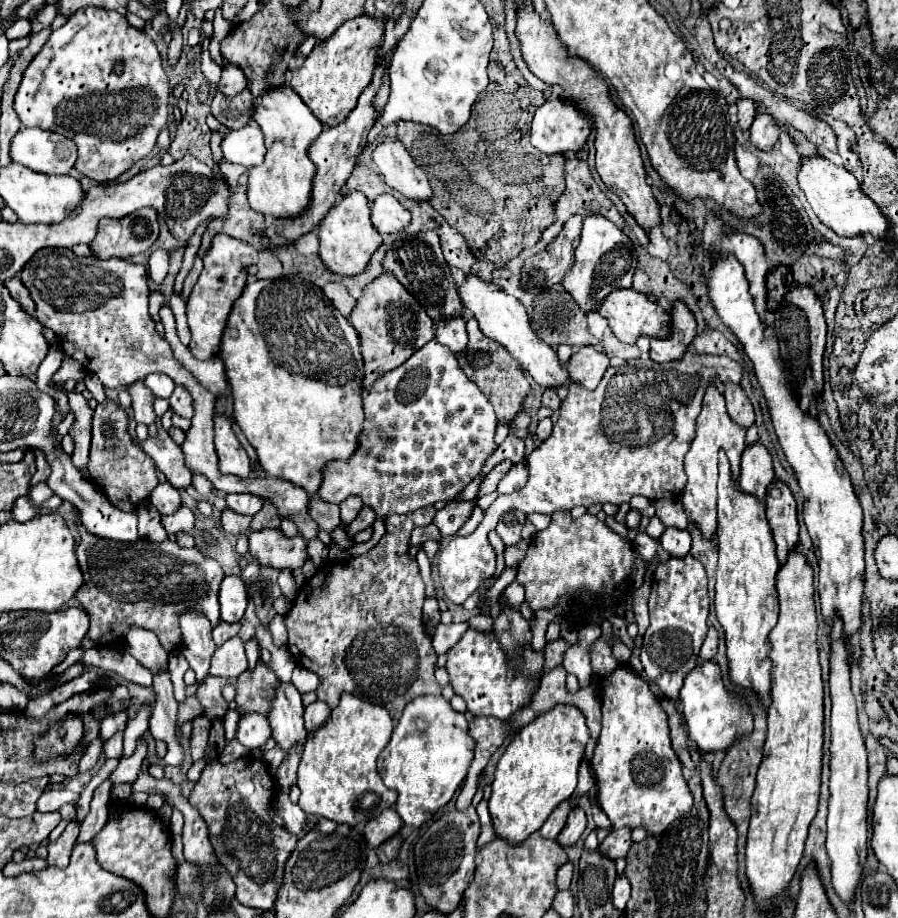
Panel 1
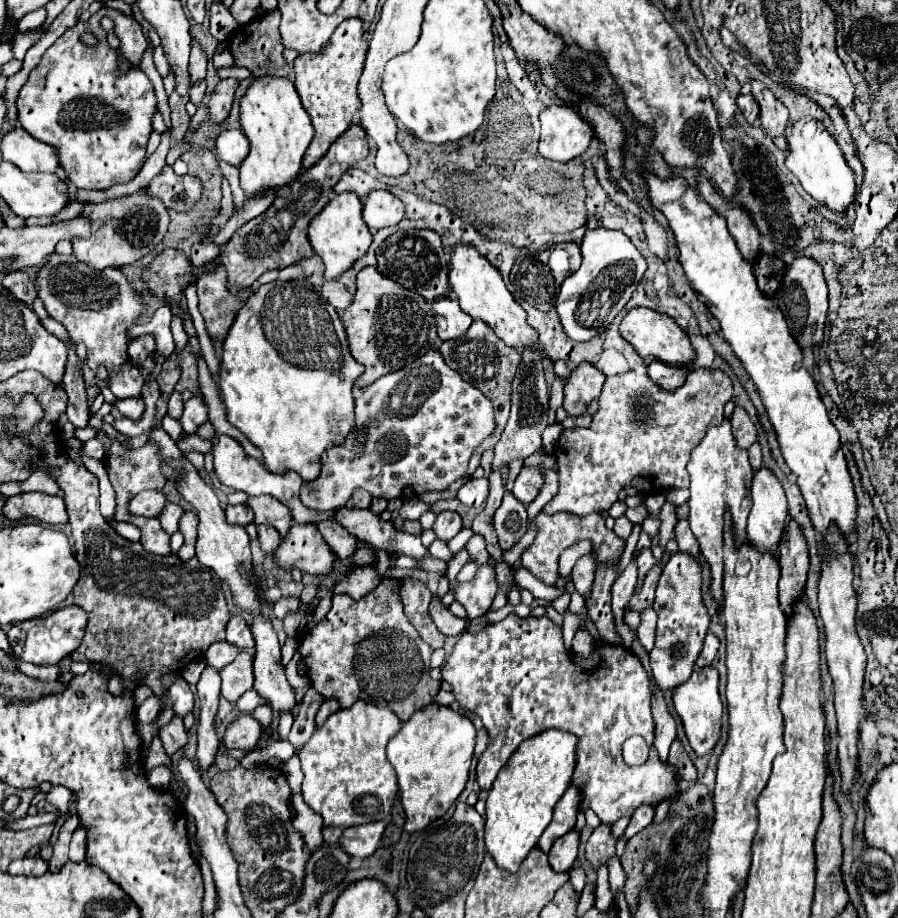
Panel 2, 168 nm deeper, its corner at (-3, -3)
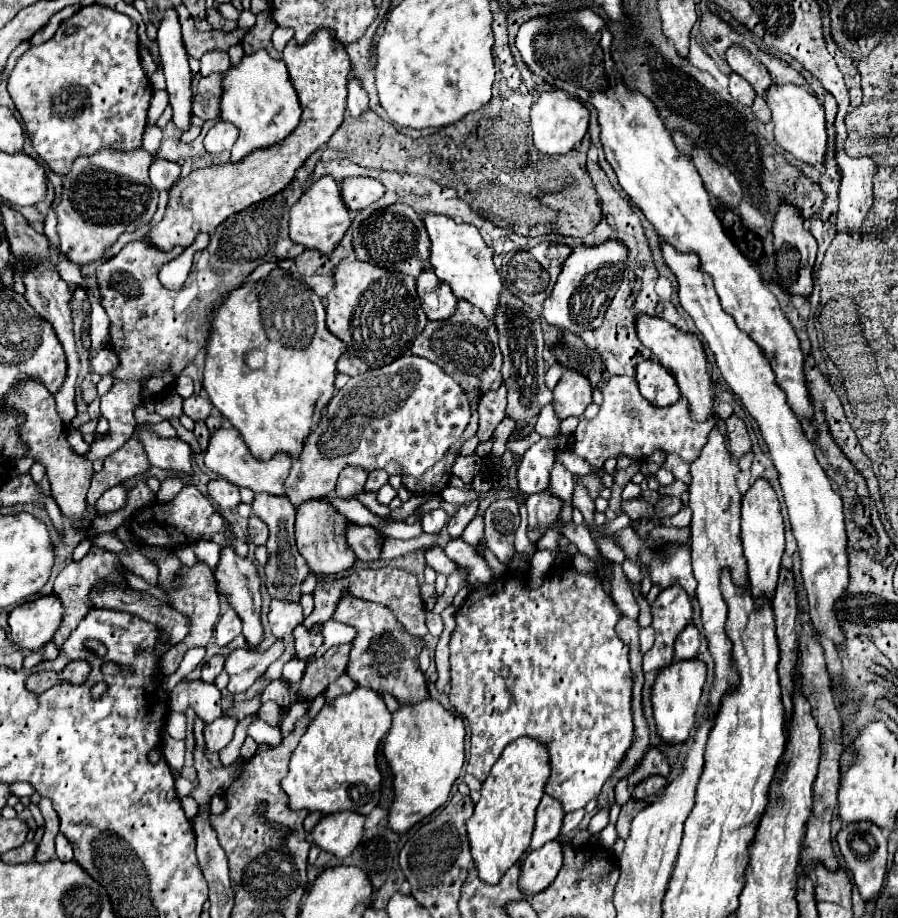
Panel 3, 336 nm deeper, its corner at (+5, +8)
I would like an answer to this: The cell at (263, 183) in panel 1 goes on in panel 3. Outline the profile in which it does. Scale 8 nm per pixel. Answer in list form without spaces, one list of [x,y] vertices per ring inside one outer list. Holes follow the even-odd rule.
[[[264,51],[246,55],[240,61],[240,65],[230,67],[224,75],[222,89],[224,93],[222,93],[220,117],[236,125],[240,131],[238,141],[232,147],[230,161],[242,161],[256,149],[266,149],[284,141],[300,121],[302,109],[298,103],[298,95],[290,83],[284,61],[276,61]]]

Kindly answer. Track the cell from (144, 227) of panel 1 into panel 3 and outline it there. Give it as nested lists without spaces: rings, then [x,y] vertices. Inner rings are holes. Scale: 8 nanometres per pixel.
[[[102,149],[92,157],[80,157],[74,161],[72,171],[64,177],[62,203],[56,207],[60,249],[70,261],[78,265],[98,261],[118,241],[122,233],[132,233],[152,219],[158,205],[158,191],[148,177],[150,163],[152,163],[152,155],[146,153],[144,149],[136,149],[132,153]]]

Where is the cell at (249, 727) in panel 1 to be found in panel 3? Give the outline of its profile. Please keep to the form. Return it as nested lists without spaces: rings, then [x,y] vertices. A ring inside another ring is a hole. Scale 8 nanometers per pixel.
[[[222,715],[216,721],[208,723],[204,727],[204,737],[206,737],[206,749],[208,751],[222,751],[234,737],[234,729],[238,725],[236,717]]]

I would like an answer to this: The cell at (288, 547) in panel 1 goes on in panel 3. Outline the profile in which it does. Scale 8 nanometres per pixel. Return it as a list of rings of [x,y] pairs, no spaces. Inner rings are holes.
[[[308,501],[296,509],[296,531],[294,531],[296,545],[312,573],[316,573],[316,575],[338,573],[338,571],[352,567],[356,557],[352,557],[352,551],[348,549],[348,545],[344,541],[346,523],[348,523],[346,517],[342,517],[338,511],[334,511],[326,501]]]

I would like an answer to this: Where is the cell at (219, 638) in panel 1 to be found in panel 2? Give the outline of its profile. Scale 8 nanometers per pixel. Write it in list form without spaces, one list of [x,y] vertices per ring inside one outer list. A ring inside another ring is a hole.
[[[224,640],[224,642],[212,644],[212,646],[204,652],[204,660],[206,660],[206,666],[214,668],[216,672],[220,672],[220,670],[224,670],[224,668],[236,658],[236,654],[238,654],[238,648],[232,646],[232,644],[228,644],[228,642]]]

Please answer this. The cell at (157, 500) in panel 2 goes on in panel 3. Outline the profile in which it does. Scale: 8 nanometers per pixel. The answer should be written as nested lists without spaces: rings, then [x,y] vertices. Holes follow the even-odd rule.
[[[116,485],[116,487],[112,487],[112,489],[108,489],[98,501],[96,501],[96,511],[98,513],[102,513],[102,515],[106,515],[106,513],[114,513],[114,511],[118,511],[118,509],[122,509],[124,505],[126,505],[126,499],[128,499],[128,487],[124,487],[124,485]]]

